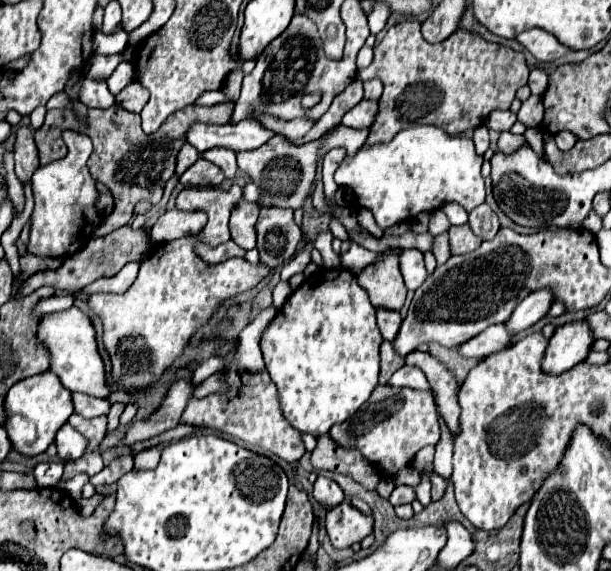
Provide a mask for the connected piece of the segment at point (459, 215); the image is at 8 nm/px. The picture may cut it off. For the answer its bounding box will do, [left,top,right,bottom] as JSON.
[441,203,467,225]

